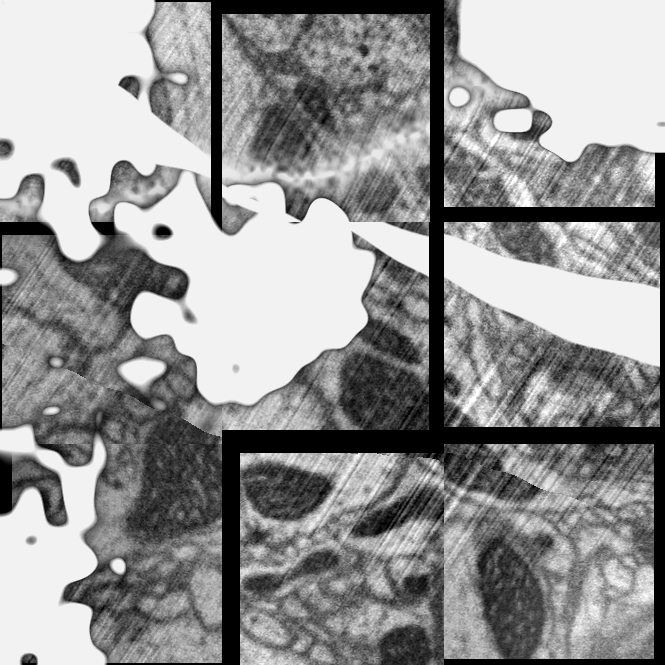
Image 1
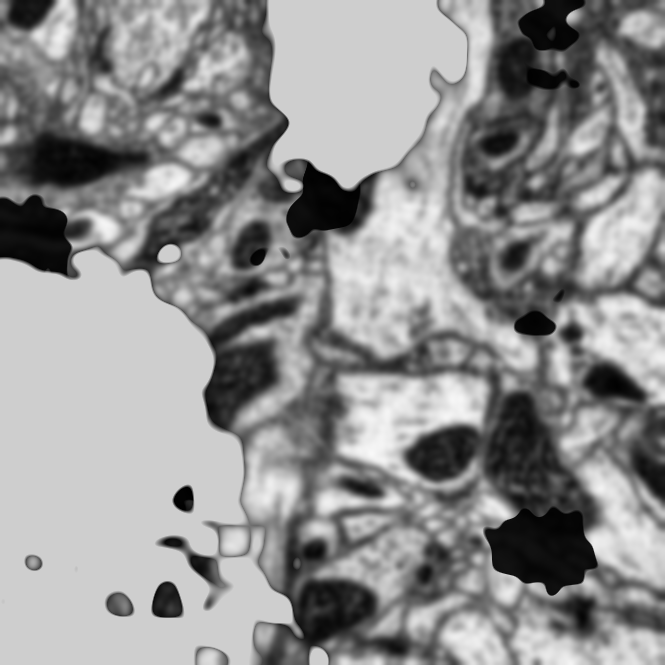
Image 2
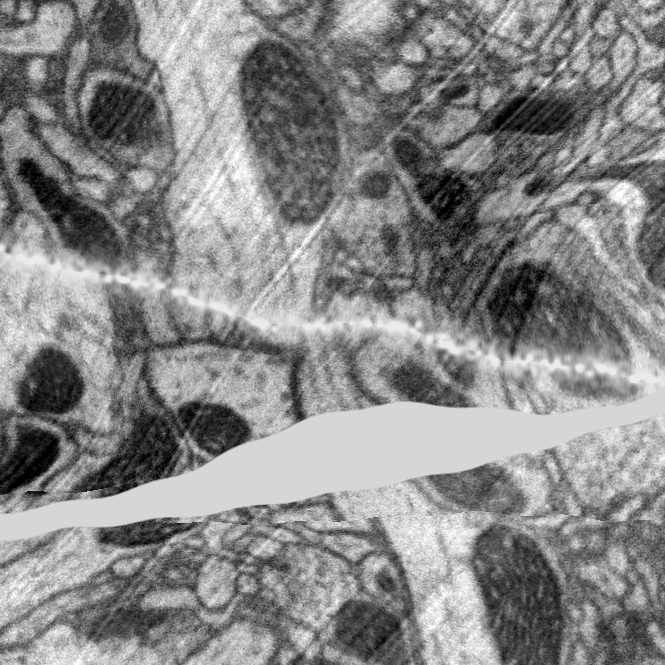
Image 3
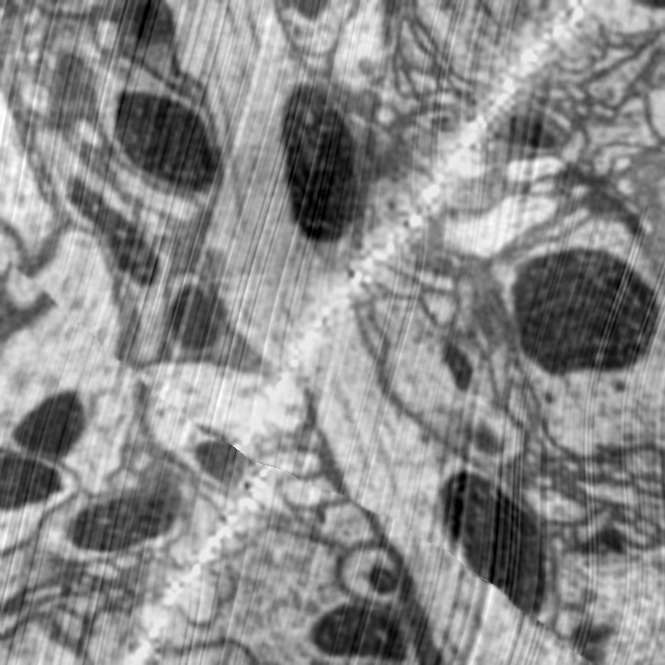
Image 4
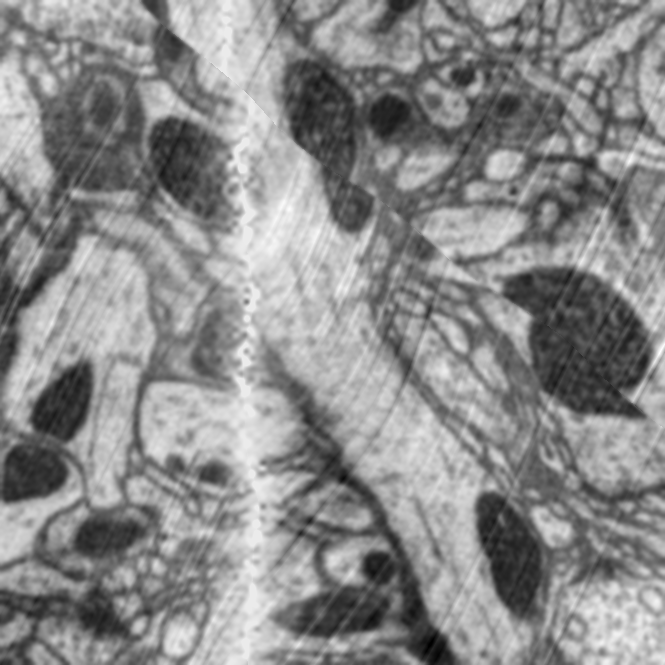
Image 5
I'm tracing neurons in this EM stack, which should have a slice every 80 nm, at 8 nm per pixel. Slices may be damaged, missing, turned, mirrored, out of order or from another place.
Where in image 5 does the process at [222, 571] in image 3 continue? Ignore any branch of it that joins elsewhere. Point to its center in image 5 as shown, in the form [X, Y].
[181, 633]

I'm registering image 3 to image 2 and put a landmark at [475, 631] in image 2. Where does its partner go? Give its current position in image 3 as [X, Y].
[250, 630]

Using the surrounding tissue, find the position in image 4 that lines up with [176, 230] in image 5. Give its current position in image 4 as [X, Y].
[143, 205]

